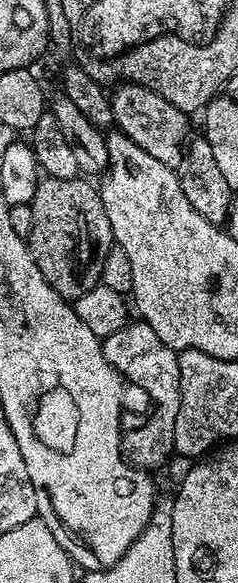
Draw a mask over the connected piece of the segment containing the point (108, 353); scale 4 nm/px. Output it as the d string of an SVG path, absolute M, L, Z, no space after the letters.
M142 320L125 322L122 328L103 338L102 345L106 360L123 376L125 383L132 385L133 382L138 389L148 390L152 397L152 418L132 422L129 426L127 423L120 436L120 448L127 461L152 472L155 466L163 467L174 454L174 420L178 420L180 407L180 360L177 351L162 344L162 340L158 340L158 332Z

